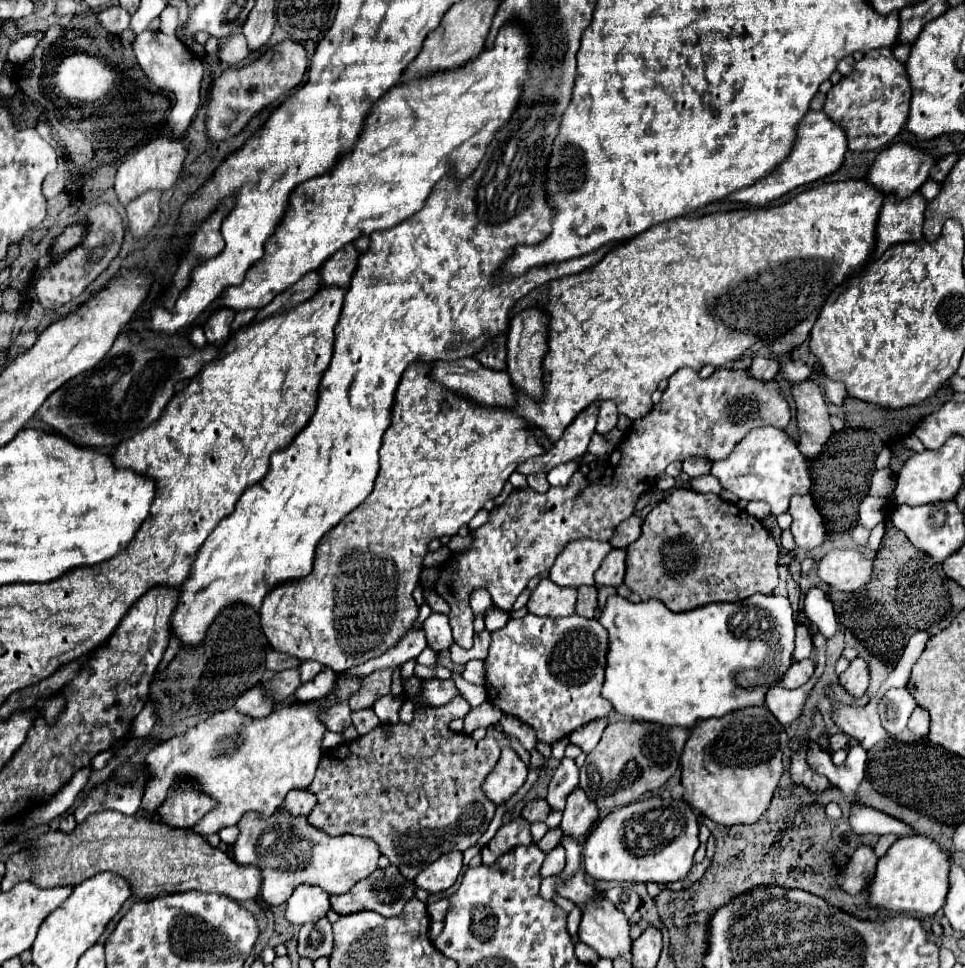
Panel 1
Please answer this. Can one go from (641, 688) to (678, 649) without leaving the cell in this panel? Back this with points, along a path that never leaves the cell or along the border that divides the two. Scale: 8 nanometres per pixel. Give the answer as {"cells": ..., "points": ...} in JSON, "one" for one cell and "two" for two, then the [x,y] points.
{"cells":"one","points":[[634,688]]}

